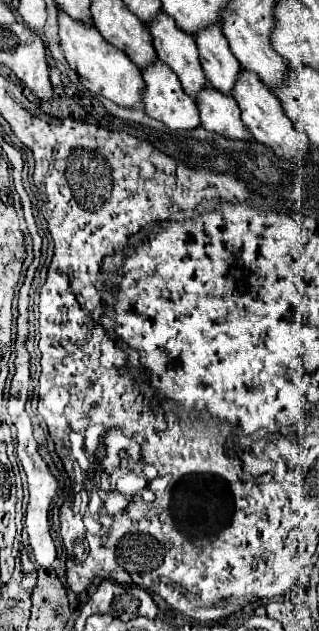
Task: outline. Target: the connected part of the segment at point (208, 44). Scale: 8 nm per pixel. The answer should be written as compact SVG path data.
M214 24L198 30L194 34L194 40L200 52L200 64L208 84L212 84L222 94L230 96L240 72L240 64L230 52L220 26Z

